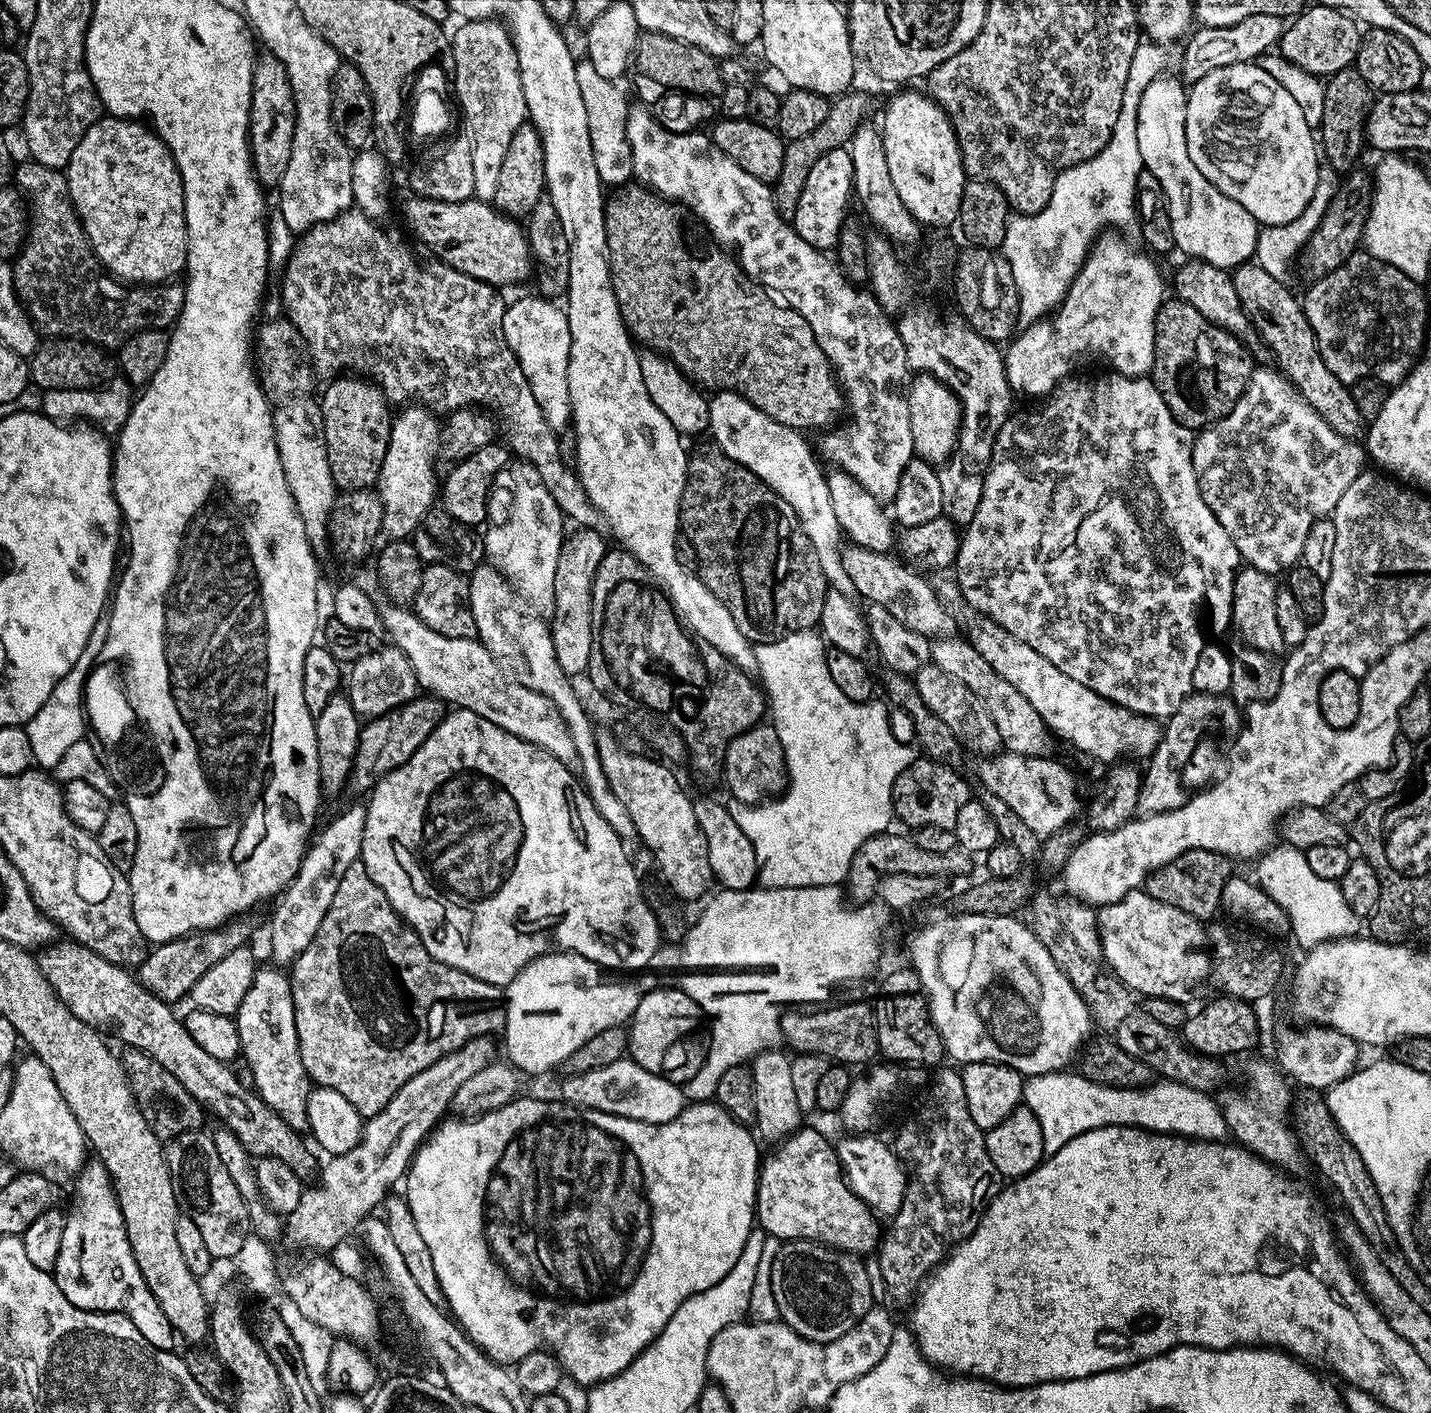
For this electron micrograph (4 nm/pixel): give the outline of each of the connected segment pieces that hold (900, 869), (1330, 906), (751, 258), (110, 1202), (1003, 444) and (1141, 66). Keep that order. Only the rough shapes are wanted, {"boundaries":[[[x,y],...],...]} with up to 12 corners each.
{"boundaries":[[[871,836],[856,851],[846,892],[868,902],[894,874],[960,876],[969,853],[930,854],[915,839]],[[1273,846],[1254,879],[1307,950],[1362,924],[1301,849]],[[629,107],[632,175],[788,296],[852,421],[818,452],[881,502],[914,459],[906,346],[871,291],[700,130]],[[106,1166],[75,1173],[55,1277],[87,1312],[120,1312],[167,1352]],[[1151,379],[996,435],[954,579],[1167,718],[1238,546]],[[1179,43],[1134,50],[1110,142],[1008,221],[1019,323],[1059,308],[1096,237],[1136,224],[1138,102]]]}

